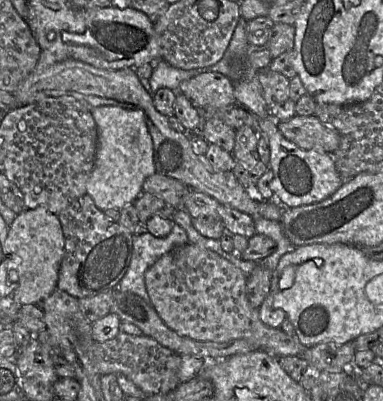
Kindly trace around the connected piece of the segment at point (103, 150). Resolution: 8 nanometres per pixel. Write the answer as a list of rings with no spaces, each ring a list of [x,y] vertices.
[[[100,106],[91,111],[97,126],[97,148],[94,167],[86,184],[86,194],[104,212],[121,210],[133,204],[142,193],[147,177],[155,174],[153,142],[143,111],[119,106]]]

